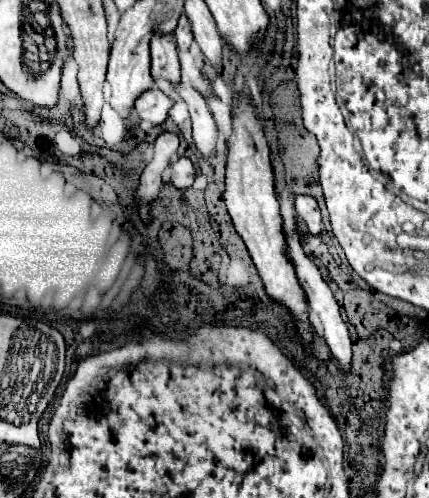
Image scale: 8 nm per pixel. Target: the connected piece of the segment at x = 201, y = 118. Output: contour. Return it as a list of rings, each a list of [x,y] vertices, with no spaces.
[[[177,84],[177,86],[173,86],[173,90],[189,106],[189,114],[191,114],[191,120],[193,120],[193,138],[195,138],[197,148],[201,150],[201,154],[205,158],[213,156],[215,150],[217,150],[219,132],[217,132],[217,126],[213,122],[213,116],[209,112],[207,104],[205,104],[205,98],[187,84]]]

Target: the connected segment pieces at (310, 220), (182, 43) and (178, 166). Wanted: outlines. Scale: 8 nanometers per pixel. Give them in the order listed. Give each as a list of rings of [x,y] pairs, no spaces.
[[[295,196],[295,210],[297,216],[307,224],[311,234],[321,234],[323,232],[323,222],[321,222],[321,212],[317,202],[311,196]]]
[[[181,16],[179,22],[177,22],[175,40],[177,40],[177,48],[179,48],[181,52],[183,52],[183,50],[189,50],[191,42],[193,42],[193,32],[191,32],[191,26],[189,26],[187,16]]]
[[[179,158],[175,164],[171,164],[171,184],[179,190],[185,190],[193,184],[195,168],[189,158]]]

